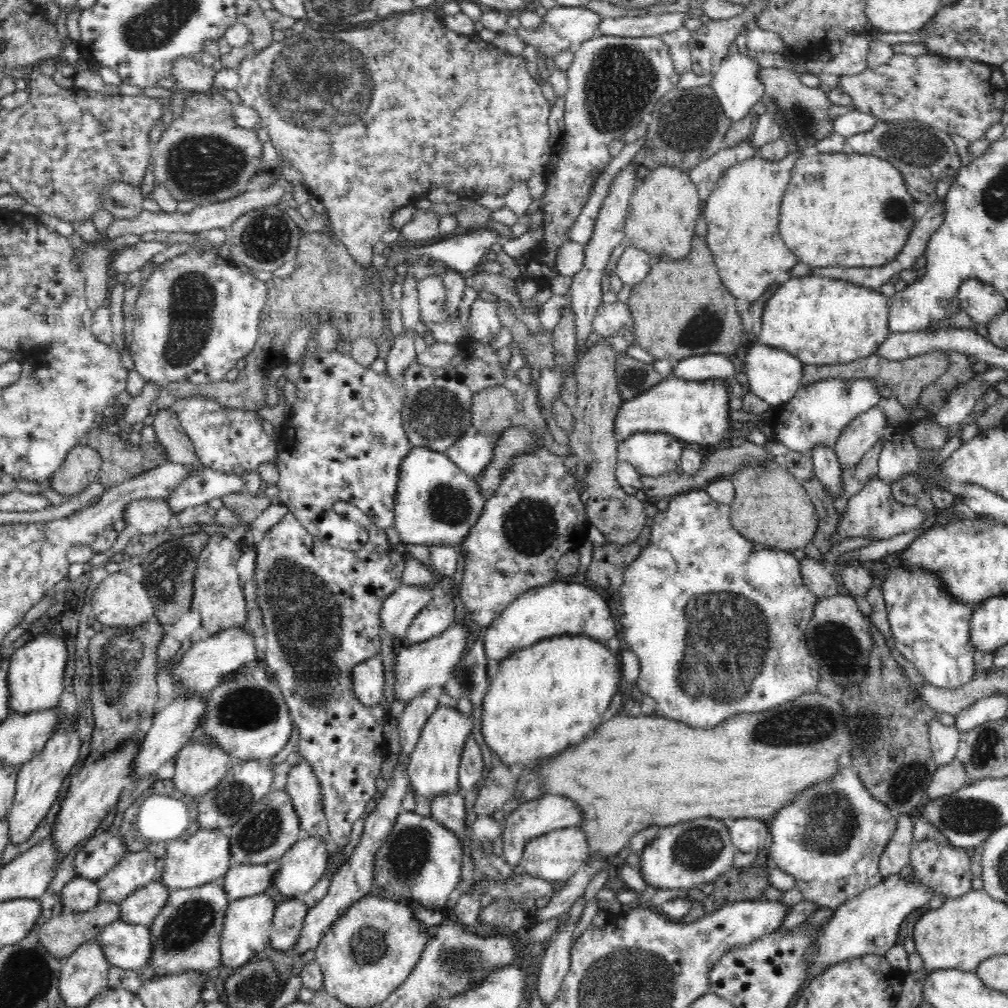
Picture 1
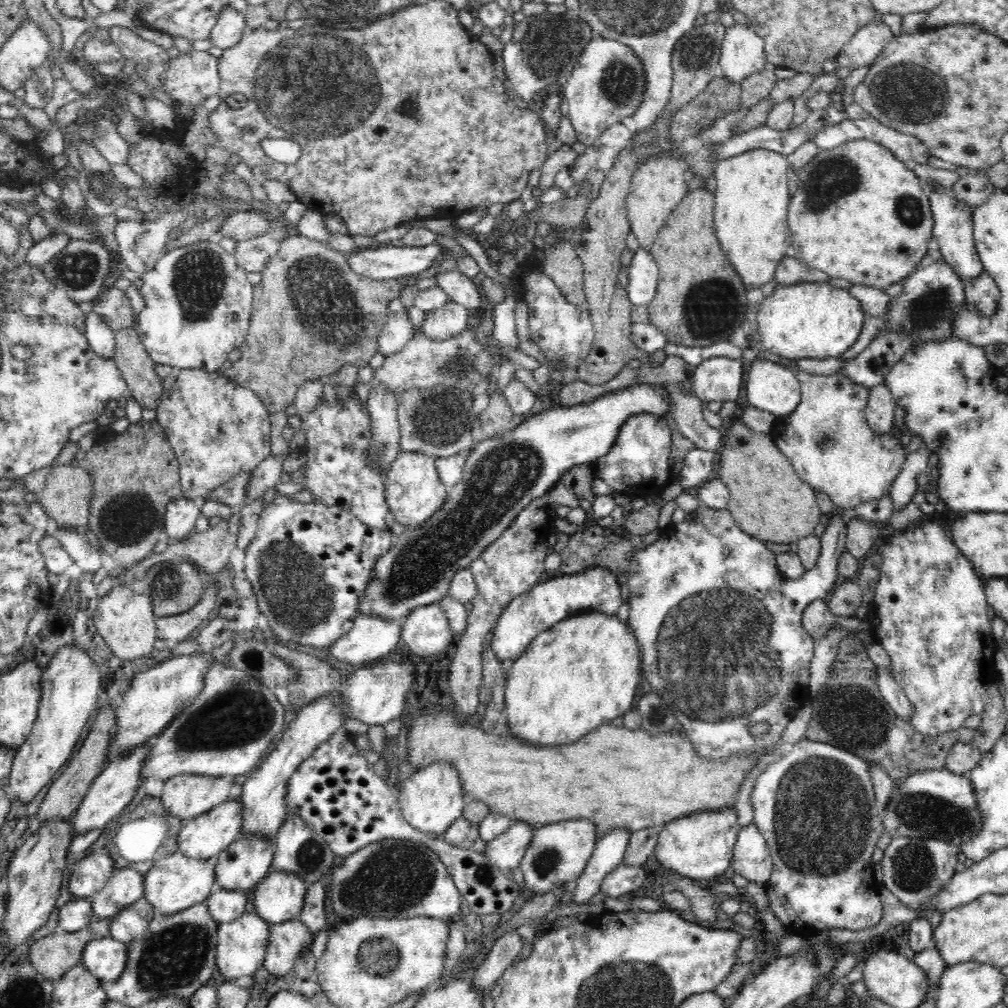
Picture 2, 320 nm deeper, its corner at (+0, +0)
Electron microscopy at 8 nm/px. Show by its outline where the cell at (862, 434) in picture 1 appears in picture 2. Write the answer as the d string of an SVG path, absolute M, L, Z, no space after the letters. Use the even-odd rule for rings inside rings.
M884 383L870 387L869 399L865 408L868 426L878 435L890 434L894 428L894 408L897 403L890 389Z

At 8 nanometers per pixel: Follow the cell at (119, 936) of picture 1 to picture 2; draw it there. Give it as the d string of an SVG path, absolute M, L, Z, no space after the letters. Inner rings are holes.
M111 936L91 940L80 963L103 983L118 980L126 968L128 945Z

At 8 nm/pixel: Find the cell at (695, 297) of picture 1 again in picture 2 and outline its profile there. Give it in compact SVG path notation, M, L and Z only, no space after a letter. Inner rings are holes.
M704 186L698 190L691 190L674 208L672 216L662 226L654 244L648 248L659 269L656 296L648 304L650 324L658 328L669 343L690 347L710 346L714 342L728 341L736 328L742 325L738 320L742 320L746 312L746 287L734 266L730 264L730 260L726 260L726 254L716 238L714 208L715 195L710 190Z

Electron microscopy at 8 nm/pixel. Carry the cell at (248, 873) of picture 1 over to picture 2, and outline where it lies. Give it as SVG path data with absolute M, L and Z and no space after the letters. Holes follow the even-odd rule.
M217 888L205 900L212 920L218 923L230 922L245 912L246 891Z

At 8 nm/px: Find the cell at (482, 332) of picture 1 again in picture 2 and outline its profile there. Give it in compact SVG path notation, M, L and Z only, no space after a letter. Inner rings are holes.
M457 269L435 275L436 284L449 296L449 300L466 307L471 313L476 313L480 306L482 293L479 286L469 276Z

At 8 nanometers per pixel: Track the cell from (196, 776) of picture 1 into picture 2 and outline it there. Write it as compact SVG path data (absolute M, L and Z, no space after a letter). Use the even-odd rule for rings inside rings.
M180 774L166 780L160 796L166 816L187 821L223 804L234 794L232 777Z

